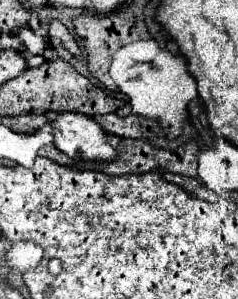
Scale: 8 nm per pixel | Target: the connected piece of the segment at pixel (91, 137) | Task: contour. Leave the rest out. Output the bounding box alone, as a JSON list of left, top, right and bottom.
[51,114,117,162]

